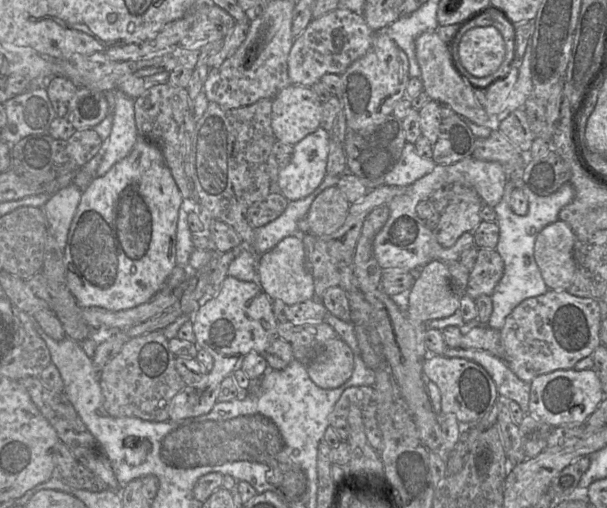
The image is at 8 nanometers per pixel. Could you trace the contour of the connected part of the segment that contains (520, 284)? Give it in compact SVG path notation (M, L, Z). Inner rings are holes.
M507 181L502 200L494 207L500 231L495 249L503 259L504 273L491 295L493 311L487 325L499 331L503 328L506 317L521 302L545 294L549 290L534 257L534 244L538 233L547 225L556 222L560 210L574 198L574 188L570 182L548 196L539 196L524 185L522 190L528 199L528 212L526 215L518 215L510 207L511 194L515 188L512 181Z

